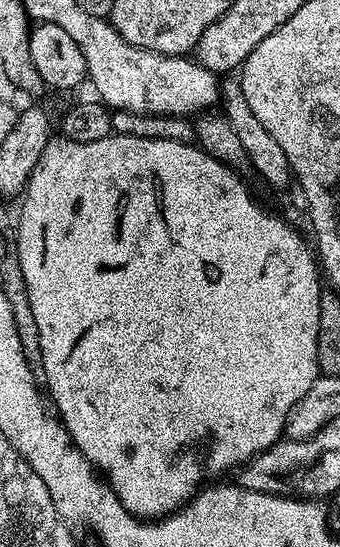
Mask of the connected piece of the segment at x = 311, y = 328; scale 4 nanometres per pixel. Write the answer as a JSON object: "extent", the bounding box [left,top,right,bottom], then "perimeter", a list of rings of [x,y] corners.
{"extent":[19,135,323,519],"perimeter":[[[110,135],[94,141],[70,141],[68,139],[50,140],[49,146],[43,151],[35,171],[29,177],[29,184],[25,186],[23,200],[19,208],[19,263],[23,267],[23,279],[27,279],[27,295],[31,299],[31,312],[35,315],[35,327],[39,327],[39,343],[43,351],[43,367],[45,368],[45,385],[48,396],[53,396],[52,404],[55,406],[56,416],[65,426],[69,437],[73,440],[73,446],[89,460],[94,469],[108,481],[115,495],[127,507],[129,513],[135,514],[142,519],[160,519],[168,517],[170,513],[177,512],[198,489],[206,484],[208,477],[217,477],[220,473],[236,470],[238,467],[250,461],[255,455],[259,455],[265,449],[269,449],[276,441],[282,440],[285,432],[285,424],[289,421],[289,413],[311,391],[311,383],[319,375],[317,367],[317,340],[319,339],[319,311],[321,310],[321,295],[323,292],[323,277],[319,272],[319,261],[314,250],[305,246],[305,241],[284,221],[273,213],[268,213],[263,206],[257,205],[255,198],[249,194],[247,186],[241,182],[242,174],[238,170],[230,169],[229,166],[215,159],[204,149],[196,144],[185,145],[181,141],[168,141],[167,139],[139,139],[138,137],[123,137]]]}

